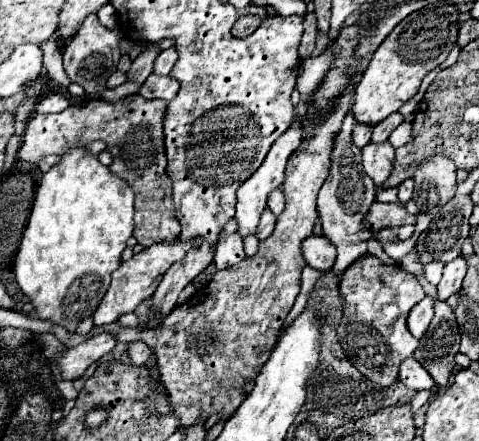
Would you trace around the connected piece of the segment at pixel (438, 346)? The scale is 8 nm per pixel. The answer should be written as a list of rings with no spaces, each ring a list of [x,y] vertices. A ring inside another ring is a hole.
[[[431,293],[429,297],[435,303],[435,317],[425,335],[419,339],[419,347],[413,357],[429,371],[439,387],[445,387],[455,367],[461,335],[453,309],[445,301],[437,299],[437,293]]]

